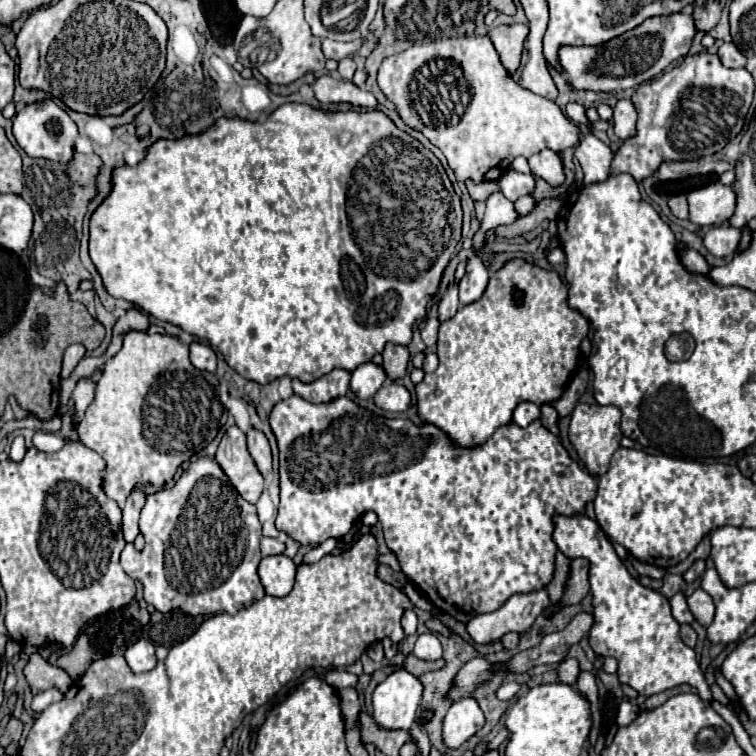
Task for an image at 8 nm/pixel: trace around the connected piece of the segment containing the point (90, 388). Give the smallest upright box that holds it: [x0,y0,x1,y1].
[72,378,96,424]

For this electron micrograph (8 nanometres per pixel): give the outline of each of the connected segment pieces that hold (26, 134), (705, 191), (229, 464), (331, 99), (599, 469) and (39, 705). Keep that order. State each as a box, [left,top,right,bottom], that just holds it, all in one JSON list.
[[14,100,78,164],[688,182,736,226],[216,426,264,504],[314,76,378,108],[568,404,620,476],[30,688,62,712]]

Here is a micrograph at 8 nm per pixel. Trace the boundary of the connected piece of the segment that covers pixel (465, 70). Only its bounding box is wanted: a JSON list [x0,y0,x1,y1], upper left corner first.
[378,36,580,180]

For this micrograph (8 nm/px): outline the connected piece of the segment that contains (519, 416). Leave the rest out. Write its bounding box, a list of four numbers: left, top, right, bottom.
[514,402,540,428]

